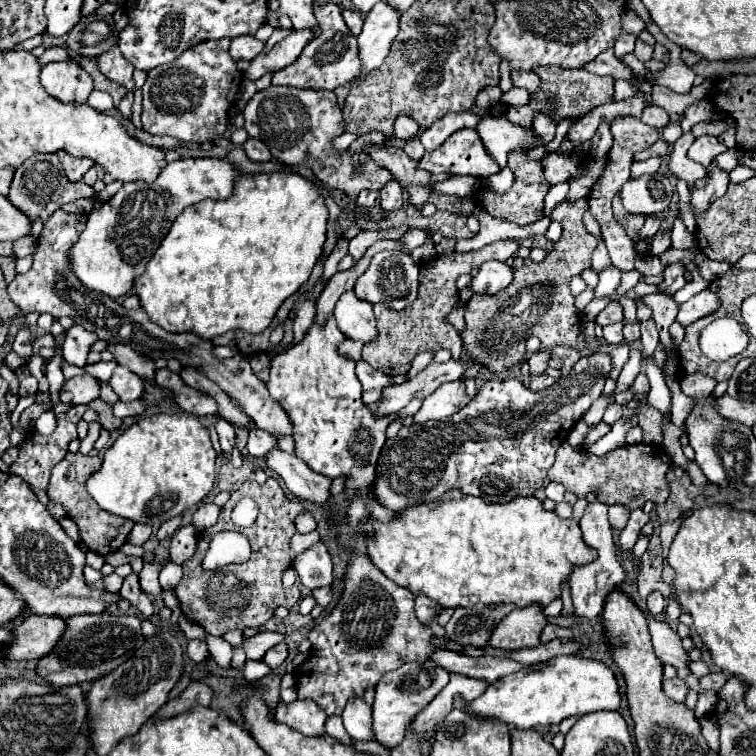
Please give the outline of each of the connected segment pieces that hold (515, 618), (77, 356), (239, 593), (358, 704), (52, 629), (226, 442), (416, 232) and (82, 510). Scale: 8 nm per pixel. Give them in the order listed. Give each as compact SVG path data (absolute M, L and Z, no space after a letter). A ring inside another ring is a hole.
M530 604L528 608L516 608L494 628L490 636L490 646L500 650L538 646L540 632L546 624L548 618L538 604Z
M74 324L72 328L66 330L66 338L64 338L64 360L68 364L76 364L76 366L84 366L86 364L86 356L88 356L88 348L90 344L94 344L98 340L98 336L78 324Z
M268 478L264 484L244 482L238 490L234 490L232 498L222 508L218 522L212 528L202 530L198 534L198 546L196 546L194 556L182 564L184 576L178 582L178 586L174 588L182 614L188 620L200 624L208 634L222 636L226 630L258 628L258 626L266 624L272 618L274 608L278 608L278 606L292 608L300 600L300 592L286 592L282 588L282 572L286 568L290 568L290 564L292 564L290 538L296 534L294 520L302 512L304 512L304 506L300 502L286 498L282 486L274 478ZM244 496L250 496L252 500L256 500L256 504L260 508L260 514L256 518L258 528L256 528L256 522L250 528L238 528L230 520L232 508ZM222 530L238 530L244 536L248 536L250 546L252 546L252 556L248 562L230 564L224 570L204 570L202 560L208 550L208 544L210 544L212 536Z
M352 700L346 706L346 712L342 712L344 728L354 740L374 740L372 732L372 708L364 700Z
M30 614L24 622L10 626L14 642L8 644L8 660L40 660L50 654L66 632L66 620L58 616Z
M222 418L216 420L216 432L218 432L218 438L220 438L220 446L222 446L222 452L224 454L230 454L232 448L234 448L234 440L236 440L236 430Z
M410 229L398 238L398 244L402 244L402 252L410 254L414 248L422 246L426 240L427 234L424 234L422 229Z
M66 452L64 460L52 468L52 476L50 476L46 492L50 500L60 504L68 512L68 518L72 518L78 524L80 538L88 546L88 550L98 552L100 556L108 556L110 552L116 552L126 542L126 536L134 524L130 524L130 520L122 520L120 516L104 512L86 492L84 482L92 472L100 468L100 464L102 460L98 456L84 456L82 452Z

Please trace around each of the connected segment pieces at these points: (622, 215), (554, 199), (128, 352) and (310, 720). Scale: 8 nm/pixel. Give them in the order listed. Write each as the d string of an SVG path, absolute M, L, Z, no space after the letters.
M620 194L614 196L614 218L620 222L626 232L628 232L630 238L636 242L636 240L638 240L636 232L639 232L644 225L645 217L640 214L630 214L626 212L626 208L622 206L622 198L620 198Z
M562 182L551 186L544 199L544 211L546 216L551 216L552 210L556 204L564 200L564 193L568 193L569 183Z
M108 342L108 352L114 354L114 360L132 370L134 374L138 374L140 378L154 378L154 372L156 372L156 366L154 366L154 360L150 360L148 356L142 356L138 352L134 352L128 344L122 344L122 342Z
M294 700L290 704L280 702L274 710L274 718L276 718L276 722L286 724L286 726L290 726L290 728L294 728L300 734L310 736L310 738L326 734L328 716L312 700L308 700L308 702Z

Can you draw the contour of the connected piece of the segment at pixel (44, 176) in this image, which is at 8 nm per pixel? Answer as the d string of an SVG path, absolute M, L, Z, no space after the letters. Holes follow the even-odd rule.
M34 154L22 166L16 168L8 200L20 212L24 212L30 218L30 222L34 222L34 220L46 222L50 218L50 214L56 212L58 208L62 208L64 204L74 202L78 198L92 198L94 196L94 188L92 186L84 184L82 180L70 182L60 166L62 164L60 164L56 154ZM38 190L42 190L42 192L38 192Z

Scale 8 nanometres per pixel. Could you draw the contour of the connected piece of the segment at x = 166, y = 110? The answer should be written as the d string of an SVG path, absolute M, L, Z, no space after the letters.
M230 40L196 44L172 64L150 70L142 86L142 128L150 134L196 144L212 142L216 136L222 136L242 82L242 74L230 58L228 46Z

